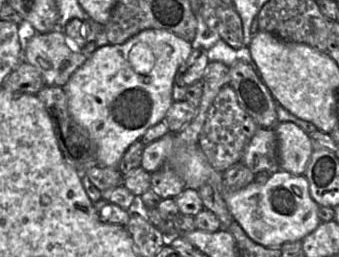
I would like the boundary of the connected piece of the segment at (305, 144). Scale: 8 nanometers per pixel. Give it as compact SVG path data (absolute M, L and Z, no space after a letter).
M293 122L275 126L280 169L293 175L304 175L314 149L309 136Z

